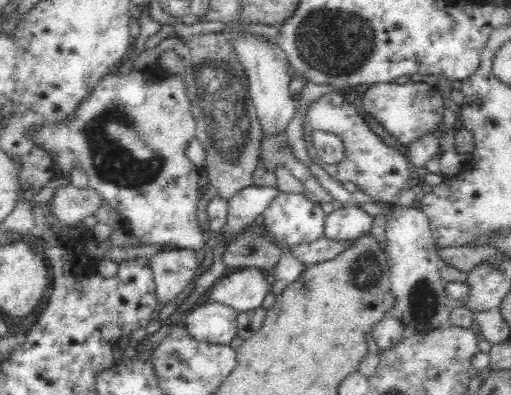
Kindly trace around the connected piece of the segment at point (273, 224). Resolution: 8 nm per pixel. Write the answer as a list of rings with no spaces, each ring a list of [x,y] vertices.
[[[278,193],[263,212],[263,224],[283,247],[309,244],[322,237],[326,214],[304,194]]]

